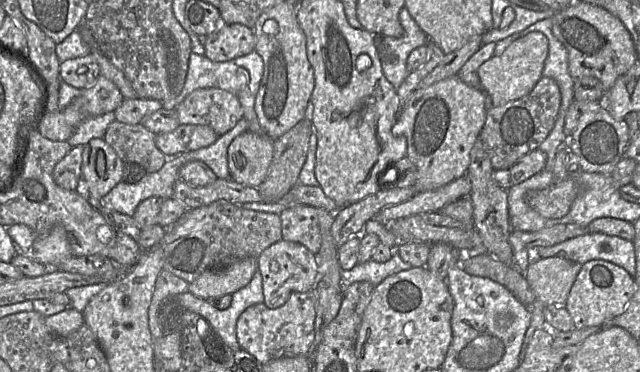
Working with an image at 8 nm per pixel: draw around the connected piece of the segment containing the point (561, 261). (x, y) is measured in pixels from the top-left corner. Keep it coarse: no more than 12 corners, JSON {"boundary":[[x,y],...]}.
{"boundary":[[555,256],[529,264],[525,279],[534,294],[522,355],[546,327],[544,310],[565,308],[582,265]]}

